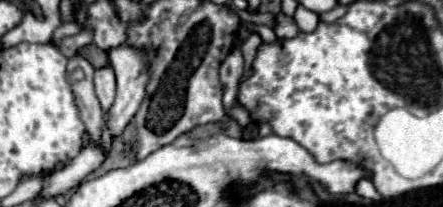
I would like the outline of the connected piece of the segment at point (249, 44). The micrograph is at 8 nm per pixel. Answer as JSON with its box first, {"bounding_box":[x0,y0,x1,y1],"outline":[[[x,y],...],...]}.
{"bounding_box":[239,33,261,77],"outline":[[[253,33],[249,39],[239,41],[239,49],[241,49],[243,59],[245,59],[245,75],[243,75],[243,77],[249,75],[249,65],[251,65],[251,61],[253,61],[253,57],[255,57],[255,49],[257,49],[257,45],[261,45],[261,37],[255,35],[255,33]]]}

